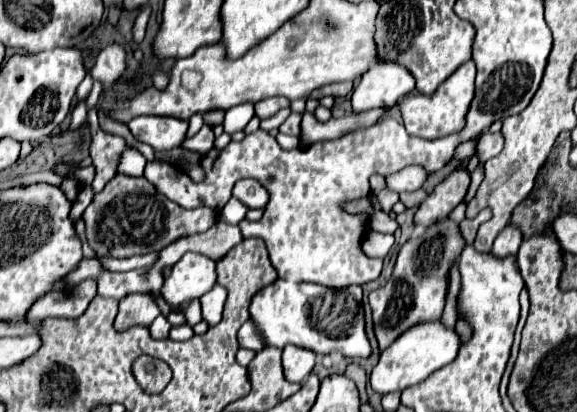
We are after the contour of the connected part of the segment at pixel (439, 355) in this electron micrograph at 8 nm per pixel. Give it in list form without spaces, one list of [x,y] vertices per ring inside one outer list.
[[[439,321],[435,323],[421,323],[405,331],[395,343],[391,343],[383,353],[379,363],[371,373],[371,387],[373,391],[387,395],[395,391],[403,391],[407,387],[423,383],[431,373],[445,367],[449,361],[455,359],[459,351],[459,337],[453,329],[445,329]]]

